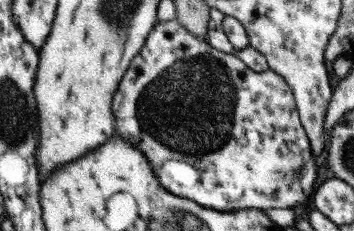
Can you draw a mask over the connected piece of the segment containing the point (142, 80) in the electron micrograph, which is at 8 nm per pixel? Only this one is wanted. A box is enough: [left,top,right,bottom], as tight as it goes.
[110,20,317,212]

